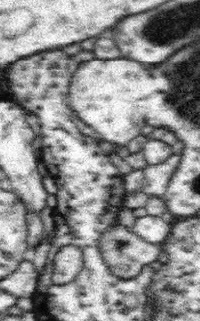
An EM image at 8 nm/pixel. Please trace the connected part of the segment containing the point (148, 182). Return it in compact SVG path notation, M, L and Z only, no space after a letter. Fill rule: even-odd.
M173 154L163 163L151 165L147 164L143 168L144 177L142 179L142 191L149 196L161 197L165 193L167 184L177 171L182 160L182 155Z

